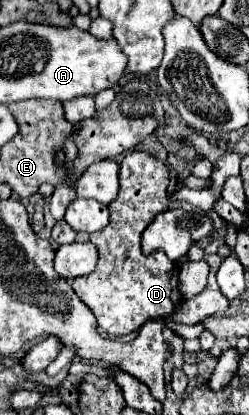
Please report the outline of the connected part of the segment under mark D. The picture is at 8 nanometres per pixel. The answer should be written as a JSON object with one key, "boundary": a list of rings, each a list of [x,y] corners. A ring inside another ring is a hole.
{"boundary":[[[129,152],[119,170],[119,196],[109,204],[109,224],[91,234],[91,242],[99,250],[95,272],[73,282],[75,294],[95,314],[97,324],[109,336],[125,336],[139,330],[147,320],[169,318],[181,304],[179,294],[179,264],[171,262],[165,252],[143,254],[141,234],[151,220],[167,208],[169,168],[147,152]]]}

